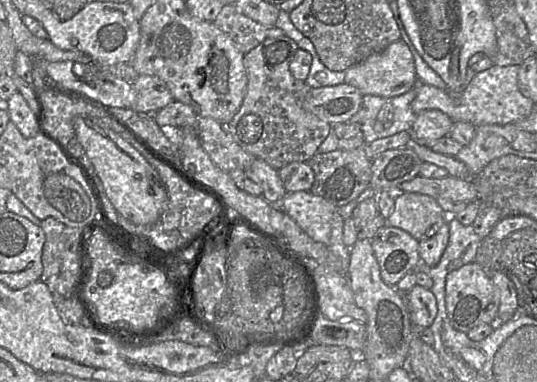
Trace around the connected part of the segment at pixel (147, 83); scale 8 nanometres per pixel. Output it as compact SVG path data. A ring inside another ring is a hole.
M138 75L133 82L135 100L132 109L145 114L154 114L174 101L168 85L155 76Z

